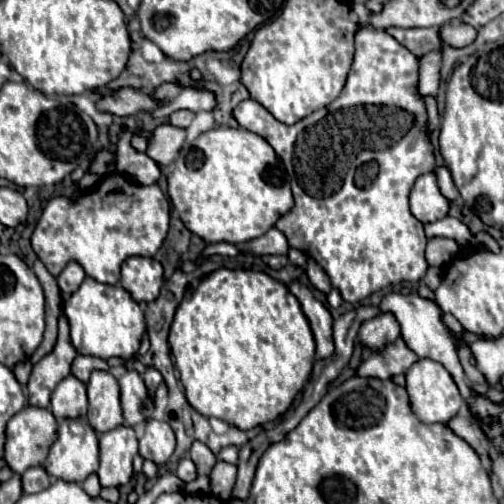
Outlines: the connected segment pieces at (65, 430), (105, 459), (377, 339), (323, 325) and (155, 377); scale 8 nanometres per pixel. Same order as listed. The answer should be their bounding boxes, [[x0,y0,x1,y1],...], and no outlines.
[[44,419,98,483],[100,425,138,487],[360,313,400,349],[290,281,334,359],[144,367,162,393]]

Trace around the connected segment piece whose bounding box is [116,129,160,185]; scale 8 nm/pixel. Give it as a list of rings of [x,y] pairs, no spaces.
[[[124,129],[116,145],[116,171],[138,185],[152,185],[160,177],[160,167],[146,153],[134,151],[130,145],[132,131]]]

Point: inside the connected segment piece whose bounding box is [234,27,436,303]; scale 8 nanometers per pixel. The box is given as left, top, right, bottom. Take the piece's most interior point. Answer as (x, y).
(352, 164)

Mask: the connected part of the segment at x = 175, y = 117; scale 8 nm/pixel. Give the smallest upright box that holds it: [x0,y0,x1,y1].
[168,111,194,129]

